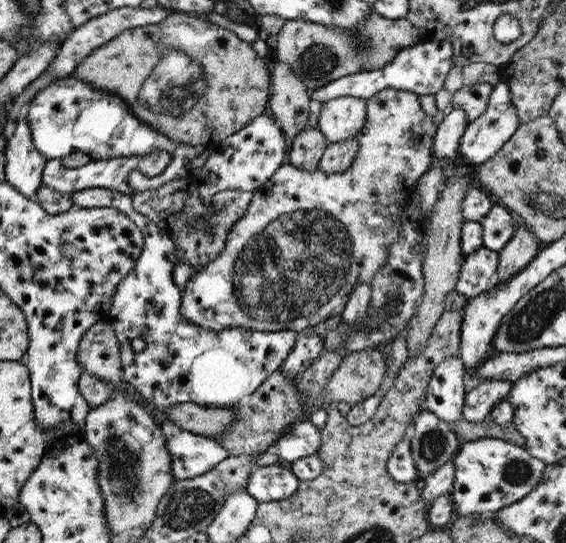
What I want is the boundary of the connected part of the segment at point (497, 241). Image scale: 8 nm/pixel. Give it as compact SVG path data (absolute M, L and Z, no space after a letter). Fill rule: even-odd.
M494 205L482 221L483 246L499 252L516 233L516 216L502 205Z

